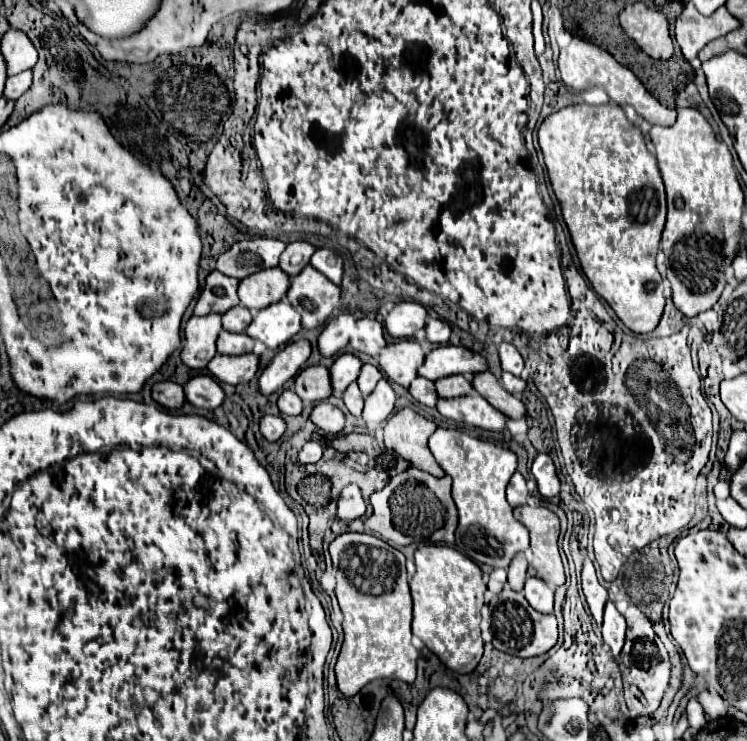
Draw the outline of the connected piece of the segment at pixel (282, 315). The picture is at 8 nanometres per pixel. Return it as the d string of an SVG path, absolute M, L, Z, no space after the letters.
M281 300L259 310L245 332L269 348L279 348L287 344L301 328L299 312L287 300Z

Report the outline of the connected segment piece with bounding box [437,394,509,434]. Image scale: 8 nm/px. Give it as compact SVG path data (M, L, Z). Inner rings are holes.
M479 394L449 398L449 400L441 398L437 410L441 412L441 416L449 420L499 432L499 434L507 430L507 422L509 422L509 418L503 412L495 410L495 406L491 406L485 398L479 398Z

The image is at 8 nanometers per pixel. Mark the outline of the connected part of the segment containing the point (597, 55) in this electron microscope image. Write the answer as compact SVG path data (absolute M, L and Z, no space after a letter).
M575 38L575 44L569 44L559 52L559 72L565 82L565 86L583 92L583 102L591 106L603 106L603 104L619 104L627 116L629 122L641 122L647 120L651 124L659 126L671 126L675 124L677 112L671 108L665 108L659 104L641 84L641 80L623 64L619 64L607 50L601 46L587 42L583 38Z

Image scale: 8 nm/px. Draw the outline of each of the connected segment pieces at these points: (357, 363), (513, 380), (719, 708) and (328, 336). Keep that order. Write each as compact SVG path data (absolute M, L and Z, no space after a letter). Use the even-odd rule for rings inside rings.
M349 352L341 354L335 360L335 364L329 368L335 394L341 394L351 382L355 382L361 368L363 368L363 362L355 354L349 354Z
M503 372L501 382L503 382L505 390L509 390L511 394L521 394L521 392L527 388L527 380L523 380L523 378L519 378L519 376L513 376L513 374L509 374L509 372Z
M703 690L699 692L699 702L703 704L703 710L713 718L723 718L727 714L727 708L725 708L725 702L719 694L715 694L713 690Z
M339 314L333 318L319 336L319 350L323 356L333 356L339 350L349 346L351 332L355 330L355 316L353 314Z

